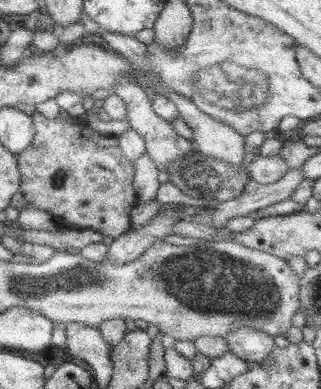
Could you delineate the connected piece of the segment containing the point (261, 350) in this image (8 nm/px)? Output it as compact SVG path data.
M241 326L226 336L229 351L238 358L264 364L272 356L274 339L269 334L248 326Z

